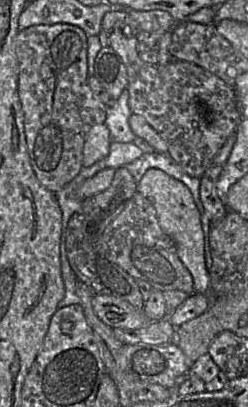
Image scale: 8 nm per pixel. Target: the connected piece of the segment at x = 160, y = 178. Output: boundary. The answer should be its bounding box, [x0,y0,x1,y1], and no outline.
[136,169,211,294]

